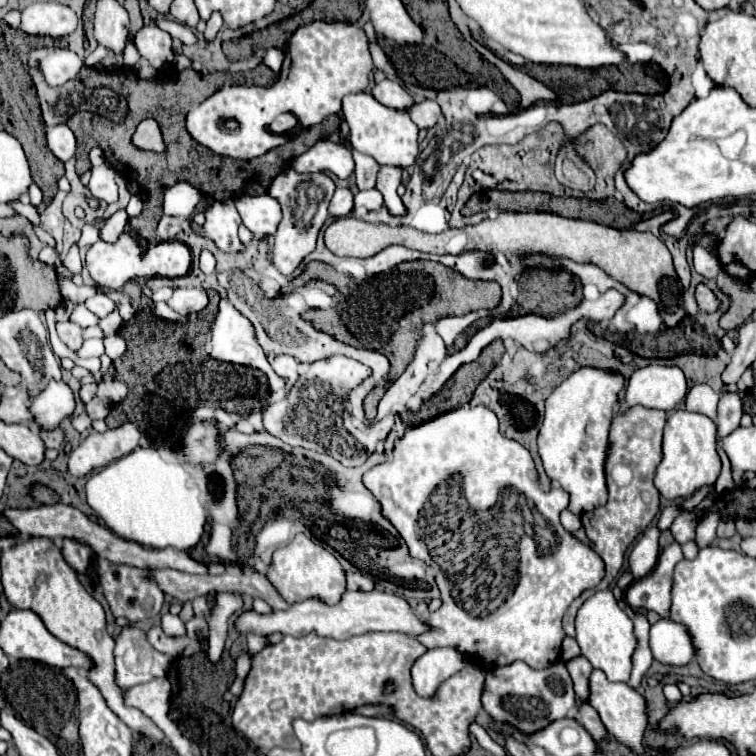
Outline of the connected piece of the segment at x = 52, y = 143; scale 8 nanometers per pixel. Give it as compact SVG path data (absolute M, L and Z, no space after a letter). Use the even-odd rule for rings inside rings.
M55 125L53 129L47 129L47 143L53 155L63 163L75 155L75 135L67 125Z

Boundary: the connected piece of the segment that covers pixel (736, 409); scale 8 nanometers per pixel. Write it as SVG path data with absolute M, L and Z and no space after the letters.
M739 391L723 393L719 399L719 417L717 417L717 435L729 435L741 421L743 415L743 399Z

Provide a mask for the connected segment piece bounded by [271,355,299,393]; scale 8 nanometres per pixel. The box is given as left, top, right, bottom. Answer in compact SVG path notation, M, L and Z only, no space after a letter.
M281 355L281 357L275 357L273 361L271 361L271 367L273 367L273 371L279 375L279 377L283 377L285 379L285 391L289 393L289 389L293 387L293 383L297 381L297 361L293 359L293 357L289 357L289 355Z

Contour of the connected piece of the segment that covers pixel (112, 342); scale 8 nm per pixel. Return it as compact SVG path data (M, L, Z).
M113 335L113 337L107 337L105 339L105 353L111 357L111 359L117 359L125 353L125 341L119 337L119 335Z

